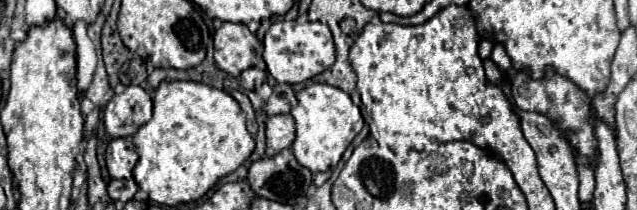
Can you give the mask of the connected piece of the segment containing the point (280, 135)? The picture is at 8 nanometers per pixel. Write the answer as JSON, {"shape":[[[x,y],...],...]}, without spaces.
{"shape":[[[289,113],[267,117],[265,125],[267,125],[267,157],[273,157],[279,151],[291,147],[295,139],[295,121]]]}

